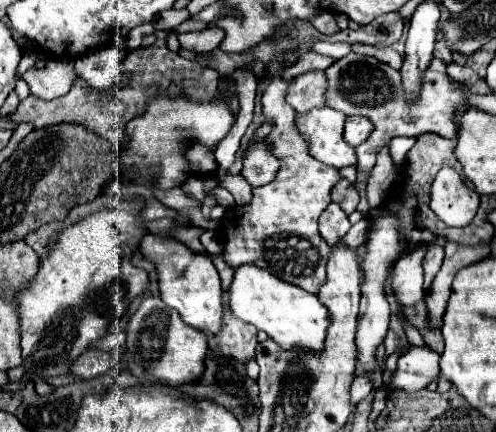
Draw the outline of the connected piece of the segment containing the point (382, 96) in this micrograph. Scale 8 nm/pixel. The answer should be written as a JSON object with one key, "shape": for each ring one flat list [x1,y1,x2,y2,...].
{"shape":[[348,53,344,59,338,59,332,67,326,69,326,77,330,81,330,93,326,93,328,107,346,115,364,115,374,121,374,135,370,135,366,143,356,147,358,171,364,173,368,173,376,165,378,151,396,135,418,137,422,133,438,133,440,137,454,139,458,135,454,115,470,107,462,91,462,83,450,79,446,73,436,73,430,69,424,73,424,87,420,99,414,105,406,105,406,99,402,97,400,71,388,67,374,57,364,57,356,53]]}

